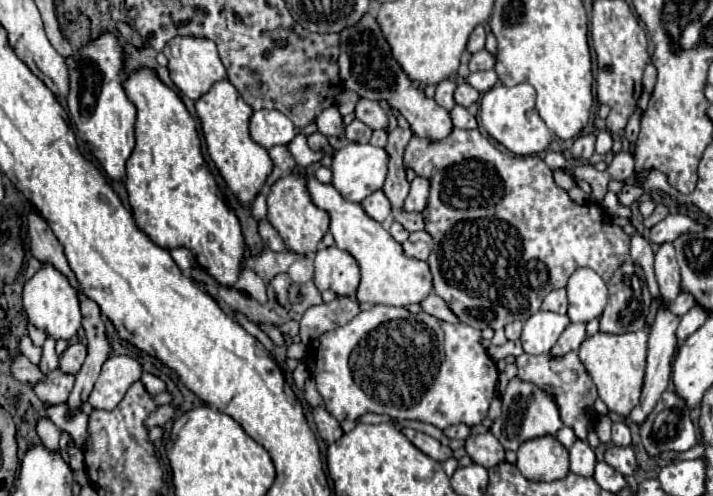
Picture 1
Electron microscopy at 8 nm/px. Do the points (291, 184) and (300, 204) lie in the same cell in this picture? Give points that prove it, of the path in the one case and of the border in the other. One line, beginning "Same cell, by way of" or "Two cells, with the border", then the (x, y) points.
Same cell, by way of (298, 191)

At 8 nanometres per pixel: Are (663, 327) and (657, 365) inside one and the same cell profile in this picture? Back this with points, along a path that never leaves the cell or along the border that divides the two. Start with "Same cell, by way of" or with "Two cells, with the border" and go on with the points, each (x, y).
Same cell, by way of (659, 347)

